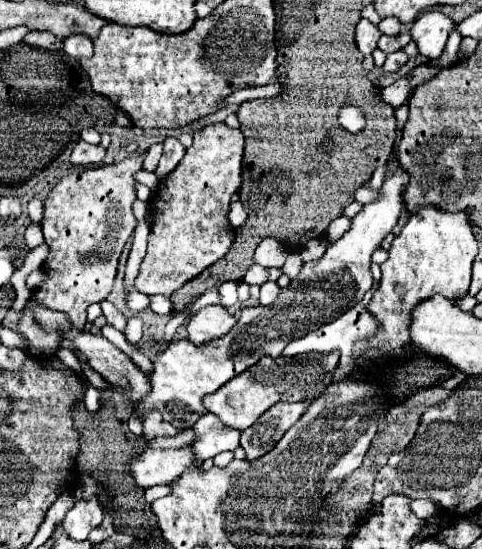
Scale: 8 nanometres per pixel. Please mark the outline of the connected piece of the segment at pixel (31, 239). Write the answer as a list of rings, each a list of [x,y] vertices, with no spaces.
[[[30,224],[25,231],[25,250],[31,251],[44,242],[44,236],[41,226],[38,224]]]

